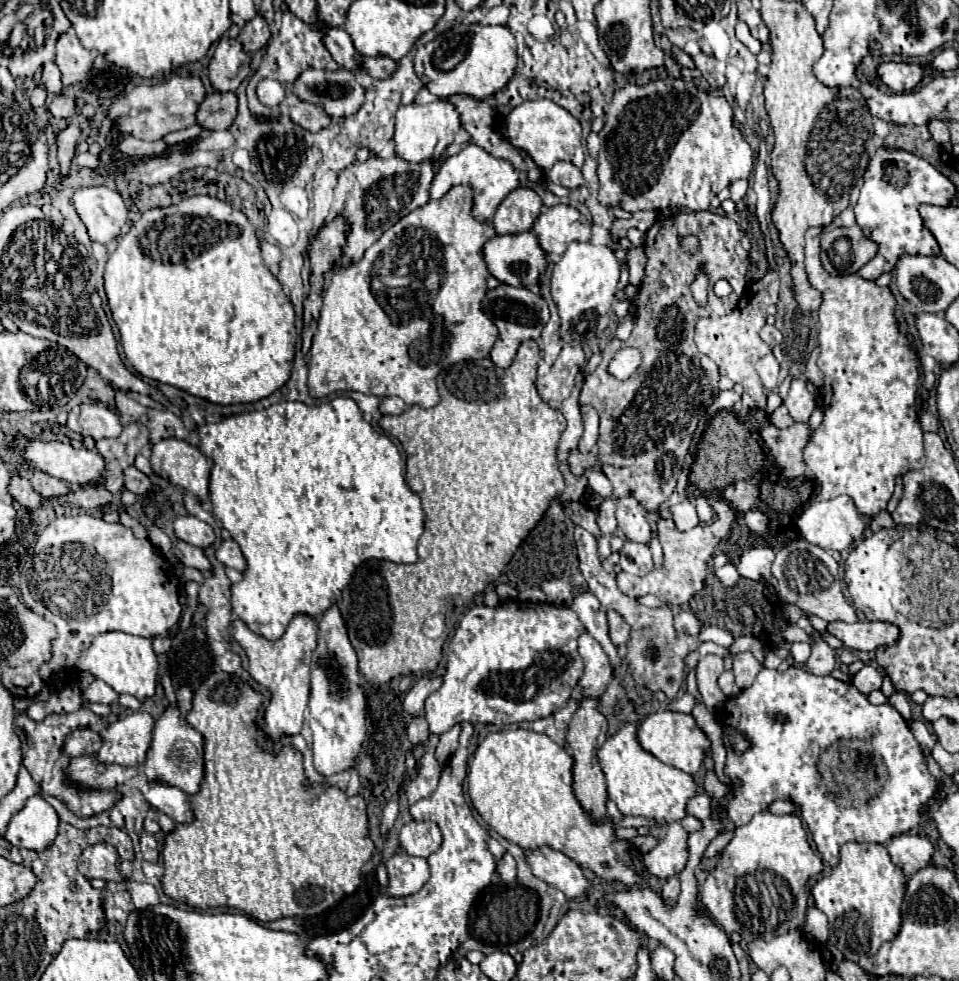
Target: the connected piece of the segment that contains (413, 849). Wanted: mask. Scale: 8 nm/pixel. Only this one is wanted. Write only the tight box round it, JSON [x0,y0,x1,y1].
[400,822,442,858]

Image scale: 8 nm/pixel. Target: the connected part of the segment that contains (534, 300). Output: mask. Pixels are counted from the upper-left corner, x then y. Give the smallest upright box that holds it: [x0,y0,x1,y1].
[482,284,550,368]

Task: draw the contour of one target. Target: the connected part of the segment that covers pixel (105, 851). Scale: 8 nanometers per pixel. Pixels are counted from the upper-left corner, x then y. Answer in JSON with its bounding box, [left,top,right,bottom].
[78,844,126,882]

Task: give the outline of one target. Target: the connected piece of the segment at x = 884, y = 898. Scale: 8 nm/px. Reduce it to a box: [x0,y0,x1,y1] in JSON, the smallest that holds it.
[812,842,906,962]

